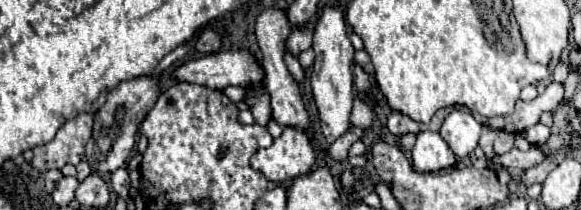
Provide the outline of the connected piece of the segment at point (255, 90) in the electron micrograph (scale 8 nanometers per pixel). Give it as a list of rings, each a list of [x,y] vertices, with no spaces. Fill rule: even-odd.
[[[254,82],[248,86],[242,86],[246,90],[246,98],[244,102],[248,104],[254,122],[260,126],[266,126],[272,118],[272,106],[270,106],[270,94],[266,90],[266,82]]]

